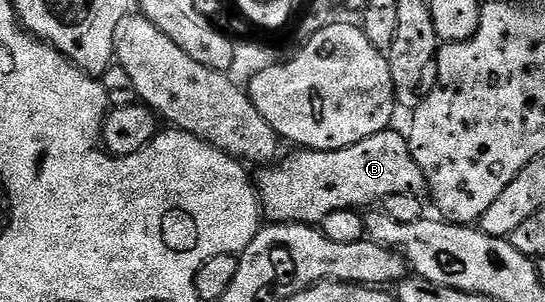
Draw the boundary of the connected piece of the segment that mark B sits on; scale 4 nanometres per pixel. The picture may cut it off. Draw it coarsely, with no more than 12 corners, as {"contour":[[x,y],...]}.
{"contour":[[395,130],[294,150],[256,176],[275,224],[321,225],[426,179]]}

